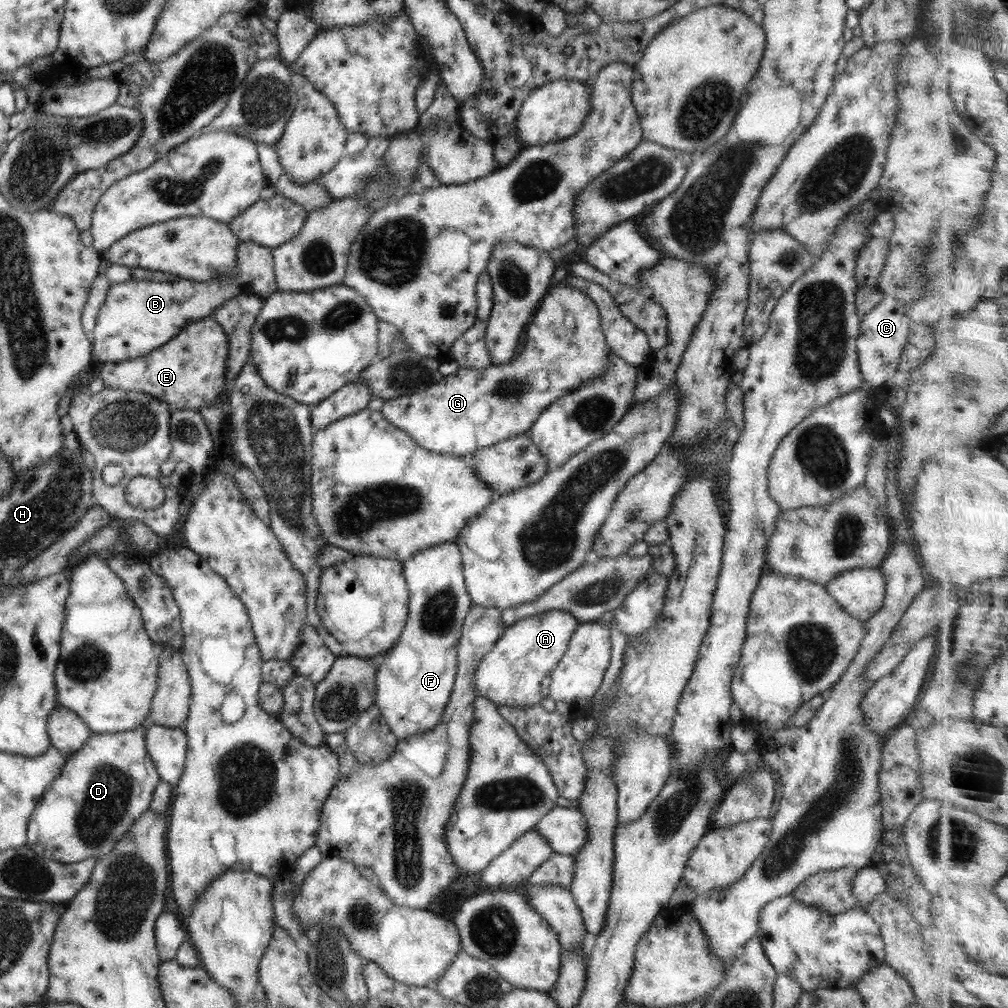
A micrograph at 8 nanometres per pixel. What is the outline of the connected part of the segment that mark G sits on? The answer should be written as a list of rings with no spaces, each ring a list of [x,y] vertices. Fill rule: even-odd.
[[[569,285],[550,286],[526,329],[526,344],[520,354],[509,363],[490,365],[487,368],[459,368],[455,374],[444,377],[439,383],[411,395],[385,400],[380,412],[394,426],[402,429],[419,447],[427,451],[454,455],[467,459],[477,448],[489,447],[528,433],[541,412],[567,392],[602,377],[608,369],[611,352],[601,331],[601,316],[589,296]]]

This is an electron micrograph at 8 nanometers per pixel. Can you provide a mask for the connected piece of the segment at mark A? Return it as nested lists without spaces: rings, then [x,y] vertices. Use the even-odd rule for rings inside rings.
[[[552,610],[506,627],[494,648],[476,665],[473,676],[476,696],[485,696],[497,706],[509,705],[520,709],[539,704],[549,696],[550,674],[566,653],[579,623],[568,612]]]

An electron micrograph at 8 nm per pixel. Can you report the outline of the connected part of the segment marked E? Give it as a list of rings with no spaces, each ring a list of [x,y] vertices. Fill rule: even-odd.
[[[212,318],[200,319],[189,322],[173,339],[144,356],[124,362],[102,364],[99,378],[104,381],[106,389],[143,392],[168,403],[173,409],[198,411],[212,403],[222,403],[228,407],[229,391],[225,390],[228,353],[229,342],[224,329]]]

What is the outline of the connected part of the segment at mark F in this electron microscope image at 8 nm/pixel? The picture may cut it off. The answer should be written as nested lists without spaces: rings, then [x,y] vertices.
[[[445,542],[428,547],[406,559],[403,574],[409,591],[408,618],[398,643],[384,654],[376,665],[376,700],[375,704],[390,730],[398,740],[404,740],[424,731],[431,731],[442,720],[446,710],[457,673],[457,654],[461,638],[461,628],[470,608],[471,596],[466,591],[463,562],[456,542]]]

